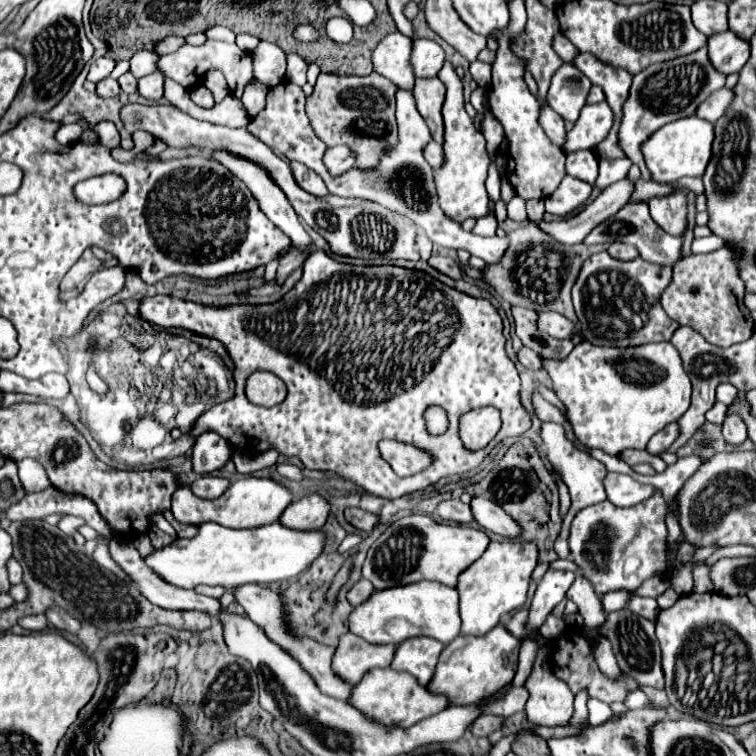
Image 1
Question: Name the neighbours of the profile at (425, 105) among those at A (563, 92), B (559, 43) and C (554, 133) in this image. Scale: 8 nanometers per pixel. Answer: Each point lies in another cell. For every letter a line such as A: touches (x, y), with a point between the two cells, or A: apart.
A: apart
B: apart
C: apart

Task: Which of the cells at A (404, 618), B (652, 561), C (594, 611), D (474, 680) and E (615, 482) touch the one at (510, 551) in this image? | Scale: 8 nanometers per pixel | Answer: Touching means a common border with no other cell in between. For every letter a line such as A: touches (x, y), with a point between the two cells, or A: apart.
A: touches (459, 610)
B: apart
C: apart
D: touches (484, 634)
E: apart

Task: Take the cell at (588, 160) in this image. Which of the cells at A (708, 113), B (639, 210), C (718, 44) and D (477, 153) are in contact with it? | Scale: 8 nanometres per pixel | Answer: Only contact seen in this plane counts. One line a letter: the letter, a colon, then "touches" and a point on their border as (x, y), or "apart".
A: apart
B: apart
C: apart
D: apart

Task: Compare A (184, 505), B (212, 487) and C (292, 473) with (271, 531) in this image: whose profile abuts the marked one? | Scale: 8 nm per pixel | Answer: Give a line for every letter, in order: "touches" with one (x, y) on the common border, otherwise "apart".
A: touches (237, 528)
B: apart
C: apart

